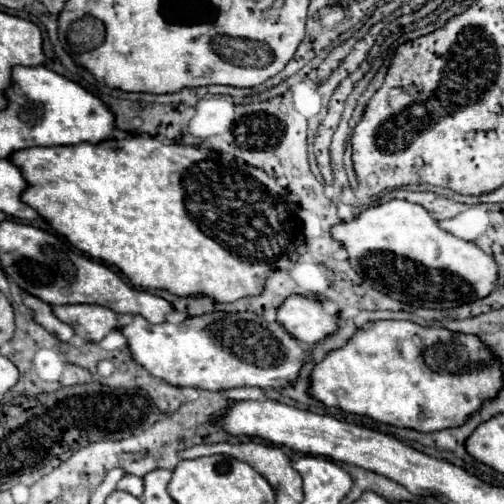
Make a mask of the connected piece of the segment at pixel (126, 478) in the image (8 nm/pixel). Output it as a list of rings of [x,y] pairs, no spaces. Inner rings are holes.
[[[124,474],[124,476],[122,476],[122,480],[118,482],[118,490],[130,492],[132,496],[142,498],[142,492],[144,492],[144,488],[142,488],[142,478],[132,476],[132,474]]]

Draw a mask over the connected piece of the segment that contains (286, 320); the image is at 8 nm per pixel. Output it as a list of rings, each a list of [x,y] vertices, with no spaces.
[[[290,296],[278,308],[276,322],[298,342],[314,346],[338,328],[338,320],[326,314],[322,304],[312,296]]]

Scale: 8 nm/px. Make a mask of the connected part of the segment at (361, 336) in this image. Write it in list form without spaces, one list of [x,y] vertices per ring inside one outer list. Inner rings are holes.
[[[380,320],[380,322],[372,322],[372,326],[366,328],[358,328],[348,342],[342,348],[330,350],[324,360],[320,360],[312,374],[310,374],[310,386],[308,386],[308,394],[314,400],[324,402],[328,408],[340,408],[344,412],[350,414],[358,414],[358,416],[368,416],[376,422],[384,422],[384,424],[392,424],[392,426],[402,426],[402,428],[414,428],[420,432],[434,432],[438,428],[452,428],[454,424],[462,424],[462,420],[466,420],[466,416],[470,416],[470,412],[478,410],[478,404],[482,404],[482,400],[488,400],[490,396],[494,396],[494,392],[498,392],[498,388],[502,388],[502,372],[498,366],[498,360],[494,358],[494,354],[488,348],[482,348],[482,344],[478,344],[478,340],[474,340],[474,336],[462,336],[456,332],[446,332],[440,328],[422,328],[414,322],[398,322],[398,320]]]

